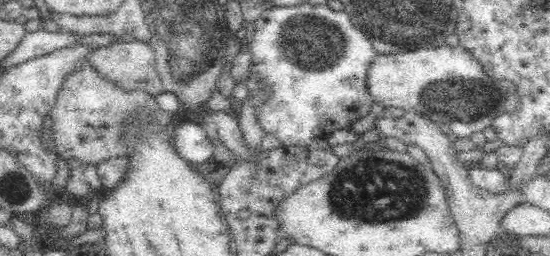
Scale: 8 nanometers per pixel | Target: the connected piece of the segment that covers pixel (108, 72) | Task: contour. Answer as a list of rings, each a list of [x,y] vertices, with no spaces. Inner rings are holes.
[[[117,41],[102,48],[92,49],[88,62],[104,79],[128,92],[145,91],[154,96],[165,92],[156,69],[154,50],[145,42]]]

